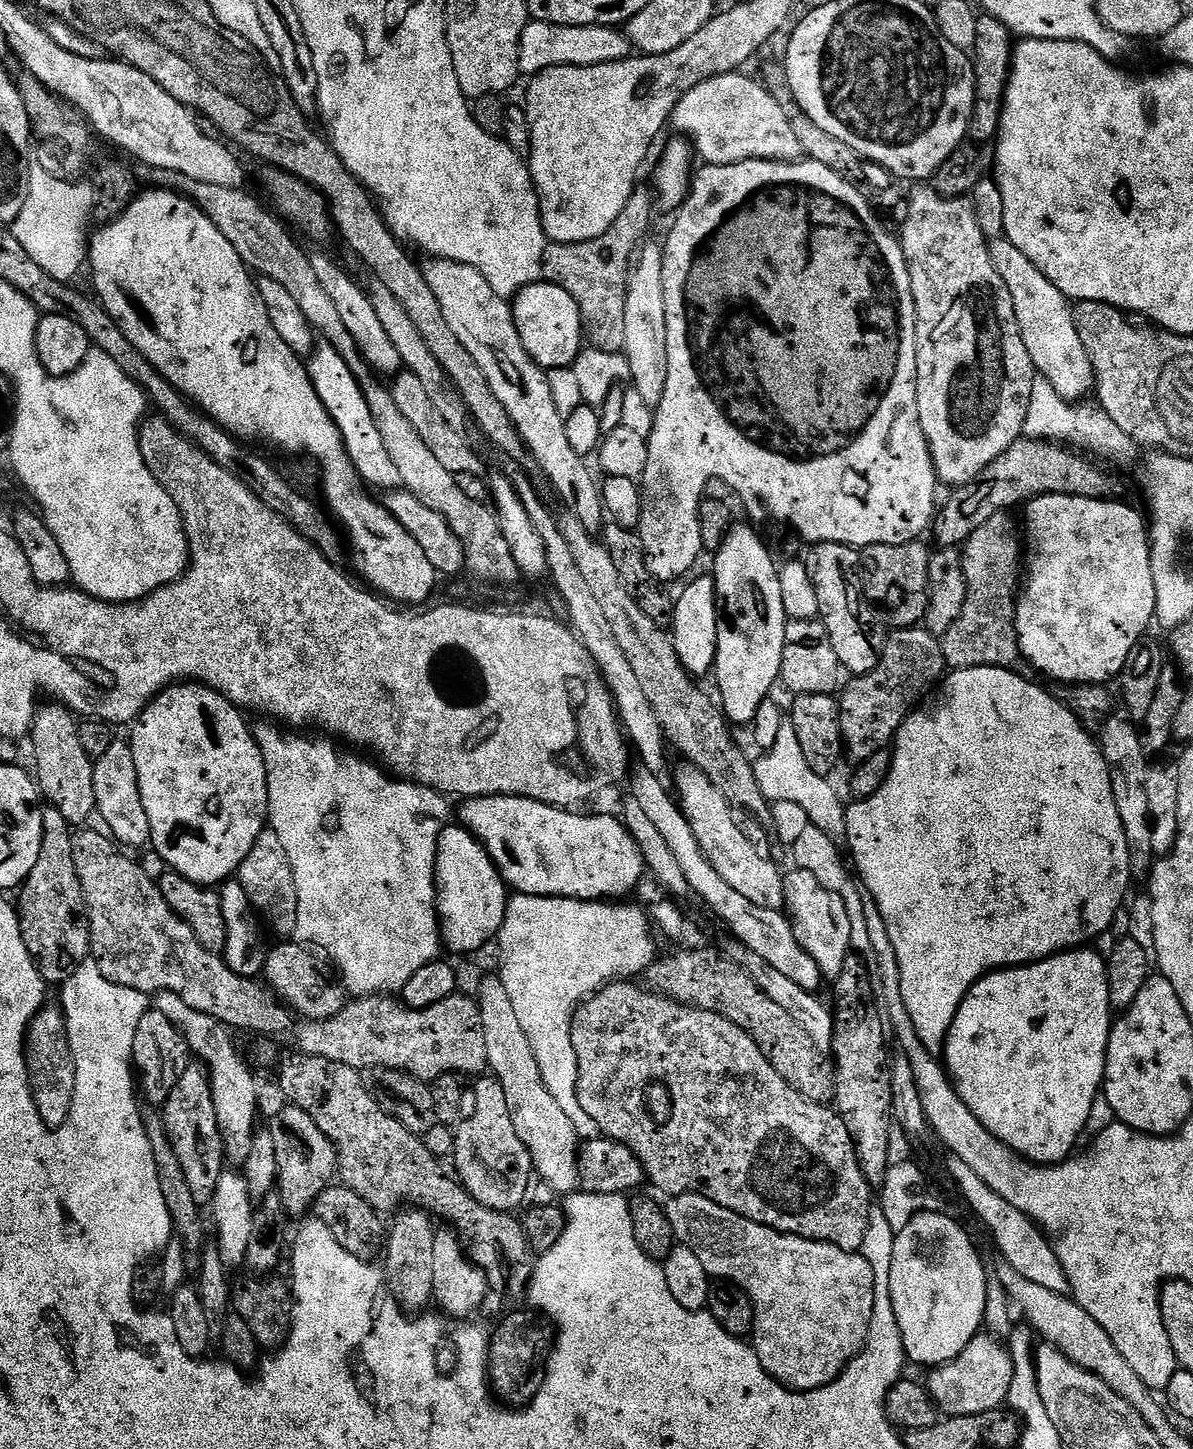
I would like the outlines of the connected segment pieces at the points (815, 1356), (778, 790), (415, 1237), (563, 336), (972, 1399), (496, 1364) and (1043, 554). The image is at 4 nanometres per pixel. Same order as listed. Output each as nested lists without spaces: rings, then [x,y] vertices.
[[[688,1192],[667,1201],[673,1237],[694,1250],[706,1266],[709,1277],[733,1282],[750,1298],[754,1306],[754,1326],[750,1343],[756,1349],[758,1362],[772,1378],[794,1392],[809,1392],[826,1386],[843,1373],[844,1367],[864,1351],[867,1332],[874,1312],[875,1280],[870,1262],[860,1252],[847,1252],[820,1240],[791,1236],[770,1226],[762,1226],[705,1196]]]
[[[791,722],[782,724],[774,746],[760,757],[761,760],[755,761],[756,777],[758,786],[767,800],[795,802],[797,806],[802,806],[802,810],[806,810],[809,825],[819,828],[833,838],[844,836],[845,801],[840,801],[841,793],[830,786],[826,776],[820,776],[814,770],[810,770],[810,762],[806,762],[802,754],[802,746],[798,746],[798,734],[794,734],[794,726]]]
[[[406,1208],[402,1211],[399,1211],[395,1215],[395,1222],[390,1230],[390,1236],[388,1238],[388,1248],[386,1250],[386,1266],[384,1265],[384,1273],[385,1273],[385,1280],[388,1284],[388,1289],[391,1290],[392,1297],[395,1298],[395,1302],[406,1314],[418,1314],[422,1311],[425,1311],[425,1308],[428,1304],[431,1305],[433,1301],[433,1280],[434,1280],[434,1238],[436,1237],[436,1226],[433,1226],[432,1223],[433,1219],[431,1215],[425,1212],[423,1209],[413,1209],[413,1208]]]
[[[537,282],[517,292],[511,305],[512,317],[522,338],[522,346],[526,346],[534,363],[545,370],[572,368],[576,357],[582,351],[580,315],[574,298],[570,298],[570,294],[562,290],[562,286]]]
[[[991,1334],[975,1336],[948,1364],[931,1369],[932,1377],[926,1380],[926,1387],[932,1401],[945,1417],[977,1416],[983,1412],[995,1412],[1007,1401],[1010,1384],[1014,1382],[1012,1353],[997,1337]]]
[[[512,1312],[490,1332],[488,1341],[488,1382],[501,1405],[513,1410],[528,1407],[542,1390],[548,1373],[548,1359],[554,1347],[554,1324],[543,1312]]]
[[[1037,496],[1037,497],[1036,497],[1036,499],[1035,499],[1035,500],[1029,500],[1029,501],[1028,501],[1028,503],[1027,503],[1027,505],[1026,505],[1026,507],[1025,507],[1025,508],[1024,508],[1024,509],[1023,509],[1023,512],[1024,512],[1024,511],[1025,511],[1025,512],[1024,512],[1024,520],[1023,520],[1023,516],[1022,516],[1022,528],[1023,528],[1023,531],[1024,531],[1024,532],[1025,532],[1025,533],[1026,533],[1026,575],[1025,575],[1025,576],[1024,576],[1024,577],[1023,577],[1023,580],[1022,580],[1022,587],[1021,587],[1021,588],[1020,588],[1020,589],[1019,589],[1019,592],[1018,592],[1018,599],[1017,599],[1017,601],[1016,601],[1016,633],[1017,633],[1017,634],[1018,634],[1018,638],[1019,638],[1019,639],[1020,639],[1020,649],[1021,649],[1021,650],[1022,650],[1022,654],[1023,654],[1023,655],[1024,655],[1024,659],[1025,659],[1025,660],[1027,660],[1027,661],[1028,661],[1028,663],[1029,663],[1029,665],[1031,665],[1031,667],[1032,667],[1032,668],[1033,668],[1033,669],[1035,669],[1035,668],[1037,668],[1037,670],[1038,670],[1038,671],[1040,671],[1040,672],[1045,672],[1045,674],[1046,674],[1046,675],[1048,675],[1048,676],[1049,676],[1049,677],[1048,677],[1048,678],[1047,678],[1047,679],[1048,679],[1048,680],[1049,680],[1049,681],[1052,681],[1052,682],[1055,682],[1055,683],[1057,683],[1057,684],[1102,684],[1102,685],[1107,685],[1107,684],[1108,684],[1108,683],[1109,683],[1109,681],[1108,681],[1108,679],[1110,679],[1110,678],[1111,678],[1111,676],[1112,676],[1112,679],[1113,679],[1113,678],[1116,678],[1116,677],[1119,677],[1119,674],[1120,674],[1120,672],[1121,672],[1121,670],[1123,670],[1123,668],[1124,668],[1124,667],[1125,667],[1125,666],[1126,666],[1126,658],[1130,658],[1130,650],[1134,650],[1134,646],[1135,646],[1135,645],[1136,645],[1136,644],[1138,644],[1138,643],[1141,643],[1141,641],[1143,641],[1143,640],[1144,640],[1144,639],[1145,639],[1145,637],[1147,637],[1147,636],[1148,636],[1148,635],[1149,635],[1149,632],[1148,632],[1148,627],[1150,627],[1150,626],[1151,626],[1151,624],[1152,624],[1152,619],[1154,619],[1154,618],[1155,618],[1155,616],[1156,616],[1156,607],[1158,607],[1158,601],[1157,601],[1157,599],[1156,599],[1156,591],[1155,591],[1155,590],[1154,590],[1154,570],[1153,570],[1153,569],[1152,569],[1152,545],[1151,545],[1151,543],[1150,543],[1150,528],[1149,528],[1149,525],[1148,525],[1148,524],[1147,524],[1147,523],[1146,523],[1146,520],[1145,520],[1145,517],[1144,517],[1144,516],[1143,516],[1143,515],[1142,515],[1142,512],[1141,512],[1141,516],[1142,516],[1142,517],[1140,517],[1140,512],[1139,512],[1139,510],[1138,510],[1138,509],[1136,509],[1136,508],[1131,508],[1131,506],[1130,506],[1130,505],[1128,505],[1128,504],[1119,504],[1119,503],[1120,503],[1120,502],[1121,502],[1121,501],[1120,501],[1120,500],[1119,500],[1119,499],[1116,499],[1116,498],[1109,498],[1109,499],[1106,499],[1106,500],[1091,500],[1091,499],[1090,499],[1090,498],[1078,498],[1078,497],[1077,497],[1077,496]]]

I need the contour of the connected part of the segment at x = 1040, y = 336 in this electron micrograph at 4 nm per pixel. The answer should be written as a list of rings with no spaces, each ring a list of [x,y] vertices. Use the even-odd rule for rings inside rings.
[[[1007,238],[991,241],[990,247],[996,272],[1002,278],[1002,282],[1006,282],[1006,290],[1010,290],[1010,298],[1014,298],[1018,330],[1022,334],[1022,342],[1026,342],[1026,350],[1030,350],[1030,358],[1034,362],[1037,373],[1046,382],[1050,382],[1054,390],[1058,390],[1063,400],[1083,401],[1087,397],[1084,395],[1087,392],[1089,395],[1093,391],[1096,371],[1093,370],[1090,358],[1086,354],[1086,346],[1082,346],[1082,338],[1078,338],[1078,330],[1074,330],[1073,305],[1068,297],[1058,290],[1058,286],[1054,286],[1050,278],[1046,278],[1046,274],[1042,274],[1042,270],[1038,270],[1038,266],[1034,266],[1034,262],[1030,262],[1030,258],[1026,258],[1026,254],[1022,254],[1022,250],[1018,250],[1018,246],[1011,244]]]

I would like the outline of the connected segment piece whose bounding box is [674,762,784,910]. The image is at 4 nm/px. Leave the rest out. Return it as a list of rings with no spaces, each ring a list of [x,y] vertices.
[[[680,762],[680,765],[675,765],[674,768],[674,780],[676,776],[676,790],[674,786],[675,795],[678,797],[678,803],[681,810],[684,812],[684,817],[686,818],[686,822],[690,822],[690,830],[694,830],[694,838],[698,838],[698,846],[702,846],[702,850],[706,854],[706,858],[710,862],[710,866],[714,866],[714,870],[718,870],[718,874],[722,874],[722,879],[732,887],[733,890],[738,890],[738,894],[743,894],[747,900],[750,902],[754,902],[754,906],[762,906],[763,908],[774,908],[777,910],[784,908],[784,876],[782,872],[779,872],[778,869],[775,868],[774,865],[771,864],[770,861],[767,860],[766,857],[763,856],[762,853],[759,852],[758,849],[755,848],[754,845],[748,841],[748,836],[746,833],[740,829],[740,824],[736,821],[737,813],[734,811],[731,804],[728,803],[728,799],[724,797],[722,794],[722,790],[718,790],[718,786],[714,786],[714,782],[710,782],[710,778],[706,778],[704,774],[702,774],[702,770],[698,770],[698,766],[694,766],[693,764],[687,762]]]

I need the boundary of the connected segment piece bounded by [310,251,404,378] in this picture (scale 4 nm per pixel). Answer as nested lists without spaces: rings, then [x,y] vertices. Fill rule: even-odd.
[[[313,251],[310,257],[315,275],[322,282],[322,287],[326,290],[327,296],[331,297],[331,301],[334,302],[335,306],[338,306],[339,317],[342,318],[343,325],[350,330],[351,337],[354,338],[358,350],[368,361],[373,373],[379,374],[381,377],[388,376],[388,378],[395,378],[401,374],[404,368],[402,357],[398,354],[397,347],[394,346],[393,342],[390,342],[390,337],[386,334],[381,321],[379,321],[365,289],[359,283],[356,285],[348,277],[347,270],[335,264],[326,253],[315,253]]]

